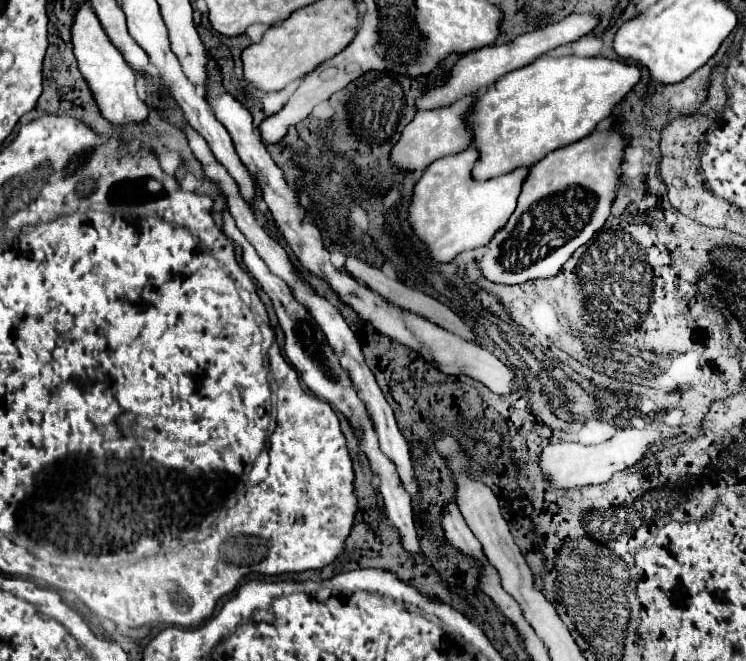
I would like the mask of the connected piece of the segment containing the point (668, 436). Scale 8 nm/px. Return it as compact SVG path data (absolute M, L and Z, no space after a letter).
M664 422L664 424L646 424L644 428L620 430L614 438L610 438L604 444L596 444L596 446L584 446L576 442L550 444L544 448L540 456L540 468L548 476L552 488L578 488L578 486L588 486L588 484L604 484L616 472L626 470L628 466L642 460L654 444L672 440L680 434L682 434L682 428L678 424Z

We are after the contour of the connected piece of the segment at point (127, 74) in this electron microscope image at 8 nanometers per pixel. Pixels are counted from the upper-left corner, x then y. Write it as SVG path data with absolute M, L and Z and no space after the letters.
M90 4L80 6L80 10L76 12L72 24L72 44L76 60L80 64L80 72L84 72L84 78L88 80L88 86L92 88L92 94L96 96L96 102L100 104L104 116L108 116L112 124L128 124L130 120L144 120L144 116L148 116L148 108L136 94L134 88L136 76L132 68L128 68L120 52L116 52L108 36L104 36L104 30L100 28L100 22L96 20L96 14L92 12Z

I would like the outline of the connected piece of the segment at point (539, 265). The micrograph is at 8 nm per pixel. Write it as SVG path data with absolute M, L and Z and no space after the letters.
M596 130L582 140L550 152L534 164L514 214L490 240L486 254L478 258L482 274L498 284L522 284L526 280L556 276L564 262L586 244L610 216L626 146L628 136L620 130Z

